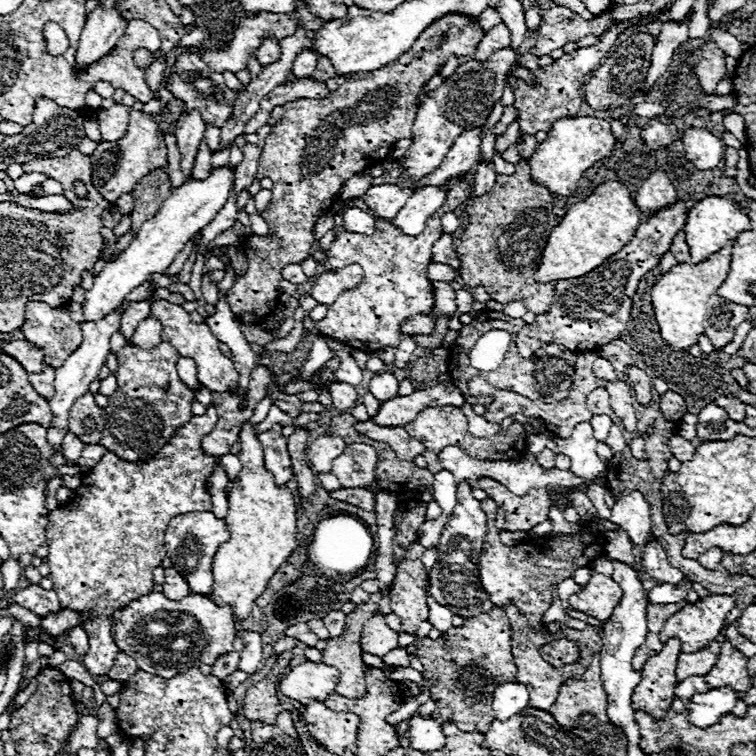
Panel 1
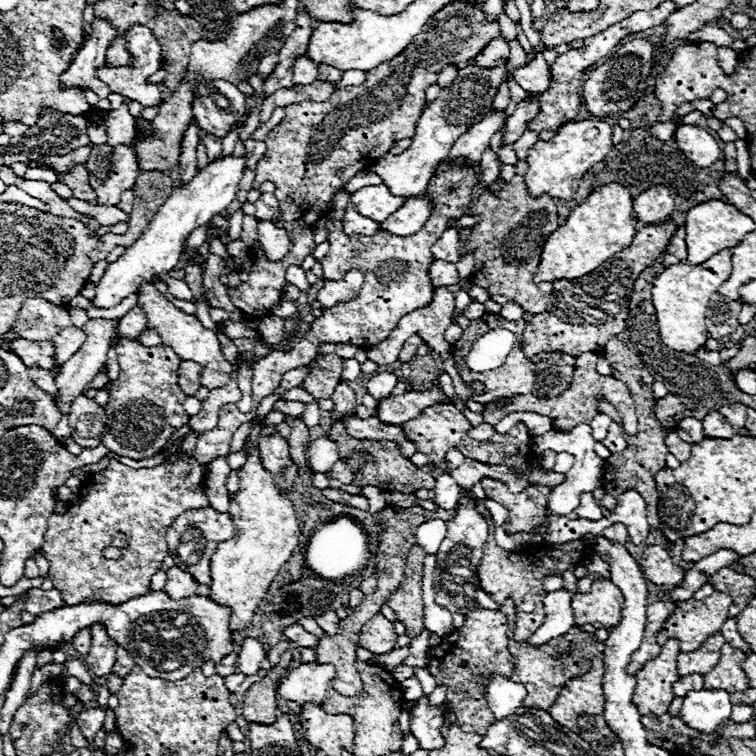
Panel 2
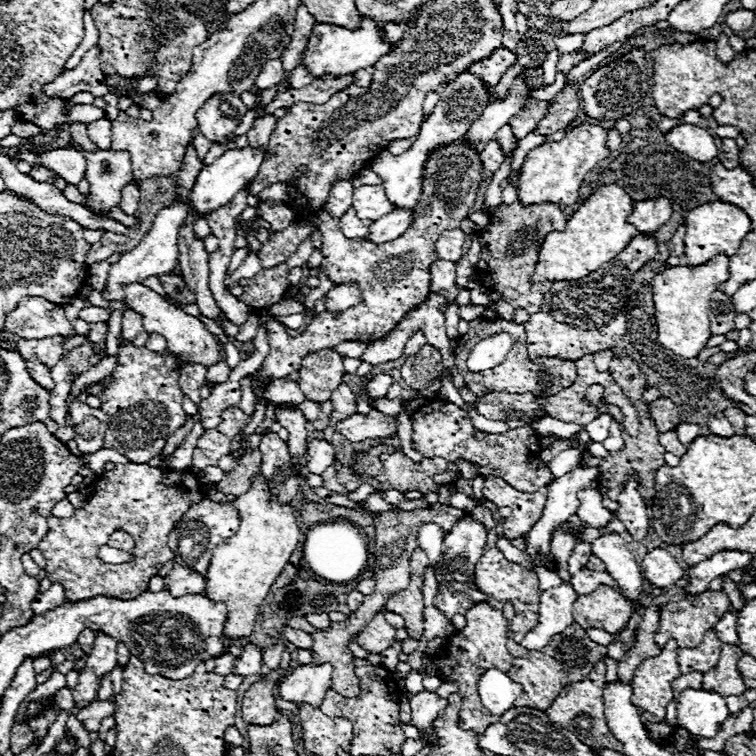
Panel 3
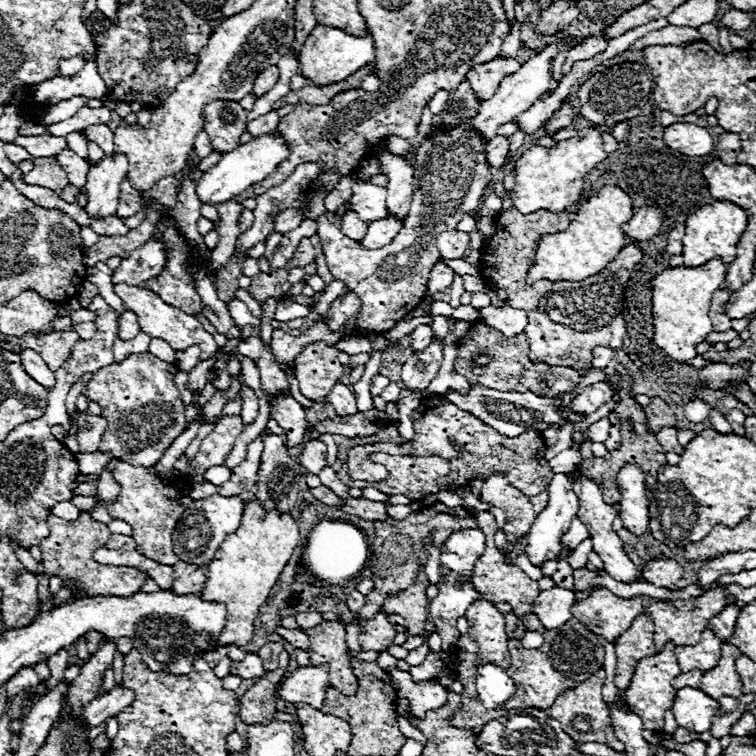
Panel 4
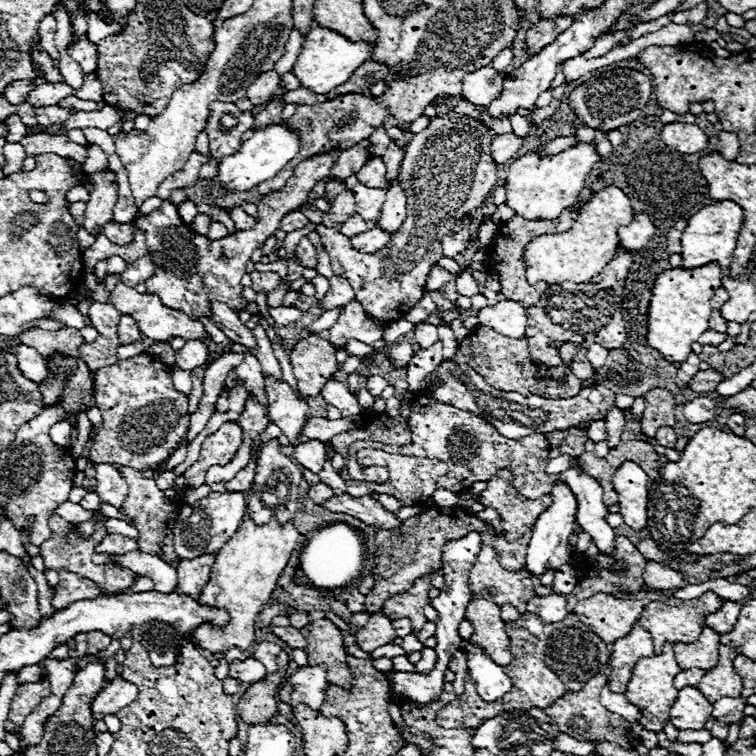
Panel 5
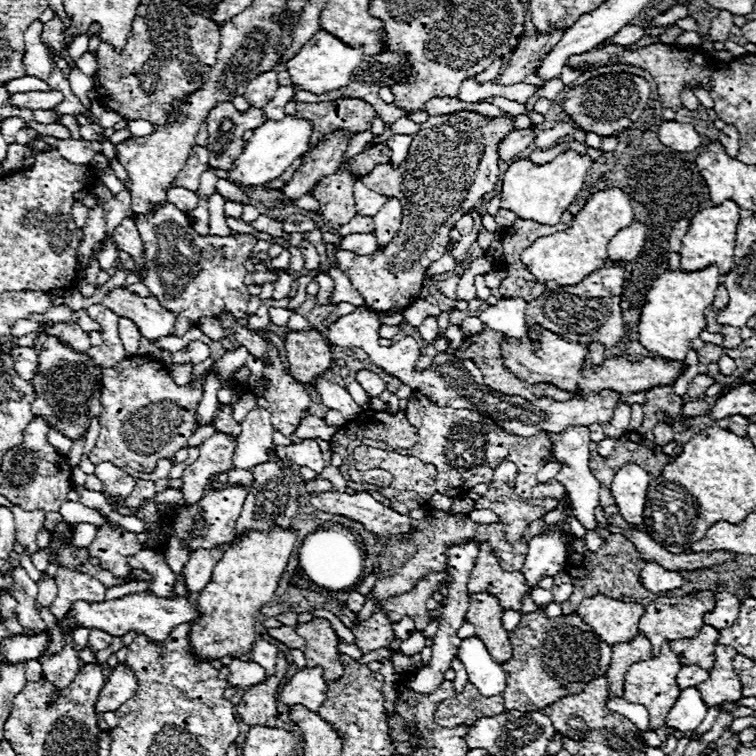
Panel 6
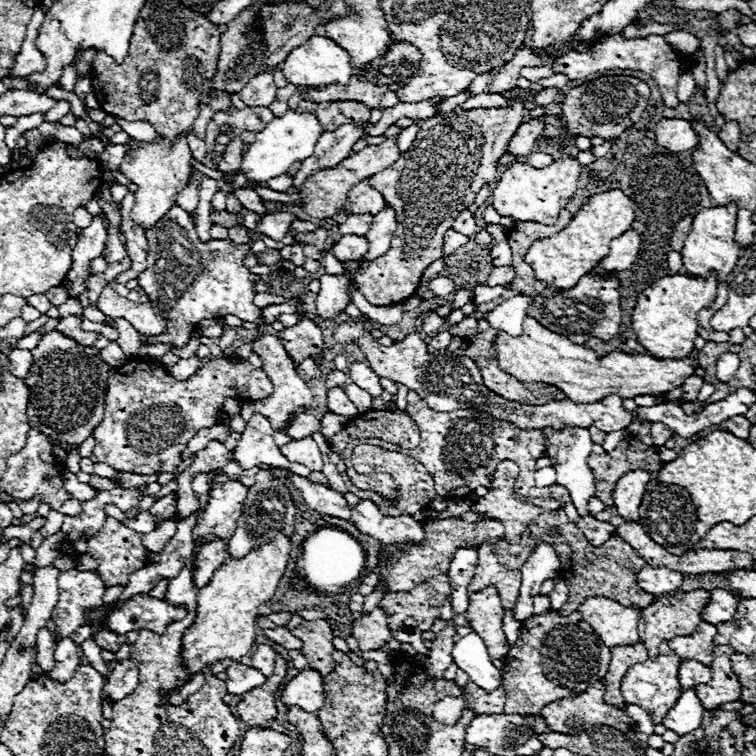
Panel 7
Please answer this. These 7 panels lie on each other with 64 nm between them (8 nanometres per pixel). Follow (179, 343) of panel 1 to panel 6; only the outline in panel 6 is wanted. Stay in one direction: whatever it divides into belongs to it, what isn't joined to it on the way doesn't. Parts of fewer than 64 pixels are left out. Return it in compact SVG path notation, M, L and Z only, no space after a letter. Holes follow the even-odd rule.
M114 288L104 296L102 306L112 310L116 316L130 318L140 334L148 340L170 336L174 330L176 318L172 316L172 312L160 308L158 300L152 296L140 298L138 294L132 294L124 288Z

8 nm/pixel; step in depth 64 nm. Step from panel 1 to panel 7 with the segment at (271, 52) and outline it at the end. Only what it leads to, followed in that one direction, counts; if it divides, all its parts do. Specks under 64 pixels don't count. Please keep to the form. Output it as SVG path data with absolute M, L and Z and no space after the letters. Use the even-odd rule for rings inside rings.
M262 72L254 76L240 92L238 96L242 98L244 104L264 104L270 106L276 100L276 86L272 80L270 72Z

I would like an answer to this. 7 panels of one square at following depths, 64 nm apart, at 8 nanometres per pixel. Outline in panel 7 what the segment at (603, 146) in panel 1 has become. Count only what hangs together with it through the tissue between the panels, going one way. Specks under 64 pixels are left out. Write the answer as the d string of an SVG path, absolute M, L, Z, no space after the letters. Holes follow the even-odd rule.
M574 158L556 160L546 168L532 168L526 162L514 162L492 190L492 206L500 216L508 216L516 222L556 224L560 208L564 208L574 196L580 170L582 166Z

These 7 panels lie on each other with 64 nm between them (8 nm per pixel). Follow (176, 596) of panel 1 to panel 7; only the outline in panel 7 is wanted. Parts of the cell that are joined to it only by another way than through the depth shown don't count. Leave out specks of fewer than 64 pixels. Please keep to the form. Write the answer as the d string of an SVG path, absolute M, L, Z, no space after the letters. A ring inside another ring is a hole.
M214 538L212 542L208 542L200 548L198 558L196 558L196 586L202 588L204 584L208 584L208 580L214 576L216 568L228 560L226 548L228 548L226 540L220 540L220 538Z

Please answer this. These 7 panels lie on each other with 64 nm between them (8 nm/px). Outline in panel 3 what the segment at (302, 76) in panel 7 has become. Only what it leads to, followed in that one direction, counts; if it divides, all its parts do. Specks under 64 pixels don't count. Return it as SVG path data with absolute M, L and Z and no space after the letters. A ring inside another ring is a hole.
M362 18L360 30L348 30L334 24L316 24L316 28L312 30L312 36L308 38L302 64L316 78L322 78L324 74L332 74L334 78L340 78L346 74L354 74L356 70L374 66L380 60L380 56L384 56L388 50L390 50L390 44L380 40L378 28L370 18Z

